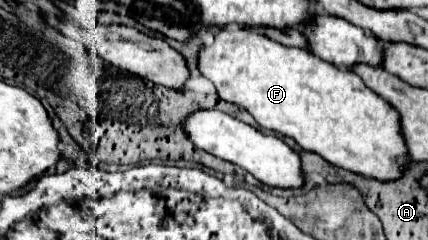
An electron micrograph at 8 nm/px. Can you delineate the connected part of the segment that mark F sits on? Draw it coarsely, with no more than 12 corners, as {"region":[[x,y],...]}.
{"region":[[253,28],[199,52],[223,100],[333,166],[399,180],[399,112]]}

